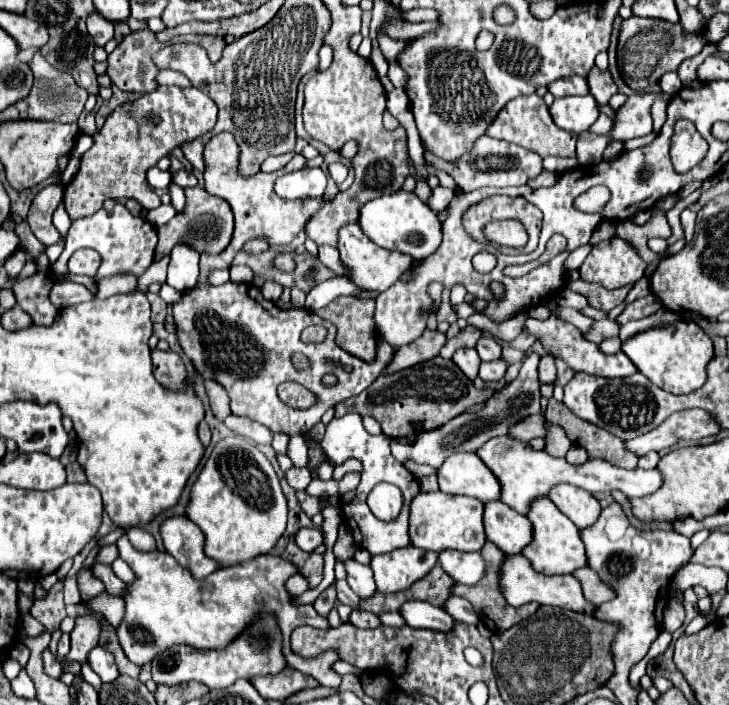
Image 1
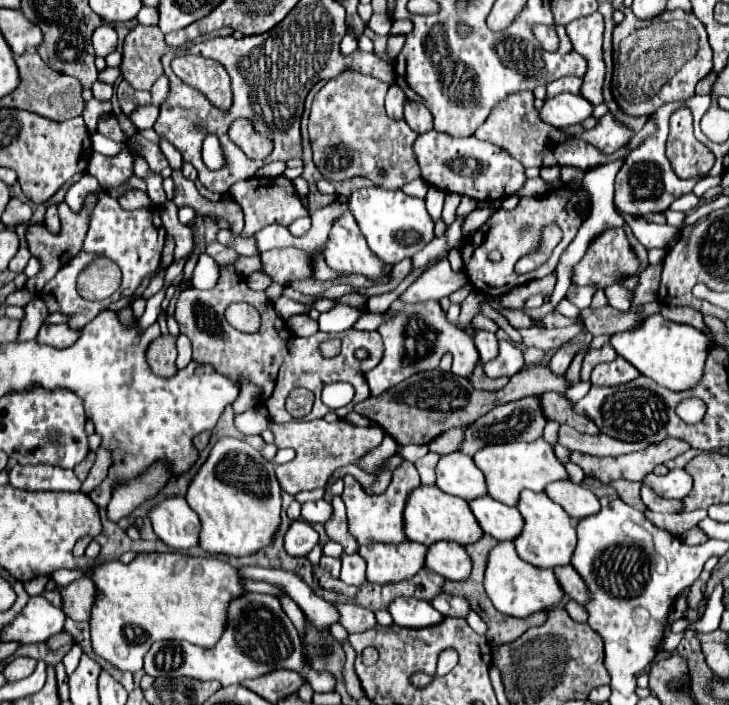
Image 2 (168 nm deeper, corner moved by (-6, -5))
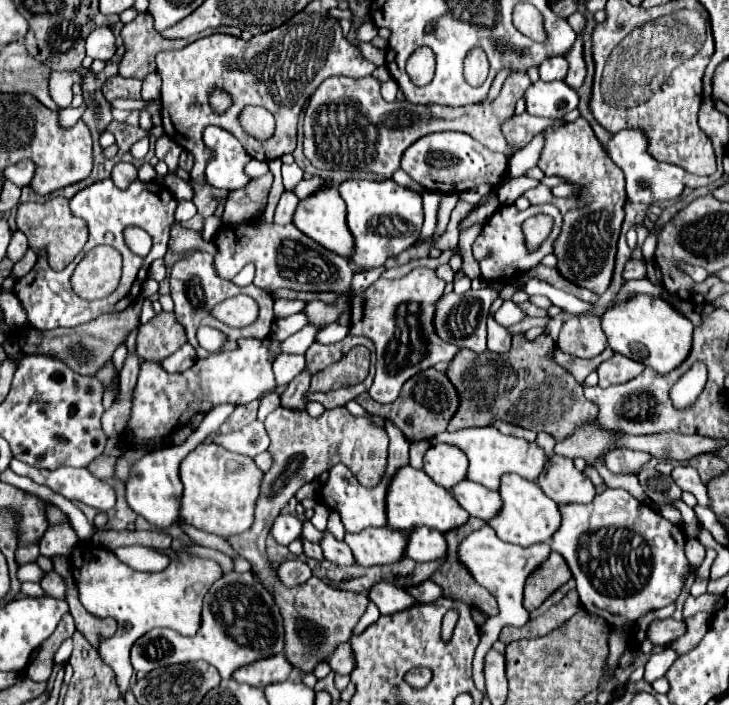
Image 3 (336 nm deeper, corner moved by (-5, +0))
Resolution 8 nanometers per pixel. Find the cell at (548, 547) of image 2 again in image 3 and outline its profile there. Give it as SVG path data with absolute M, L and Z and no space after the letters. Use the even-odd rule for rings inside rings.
M505 474L505 476L501 476L499 494L503 500L501 512L497 512L497 516L493 516L493 520L487 520L487 526L491 526L501 540L519 544L523 548L537 544L537 542L551 540L551 536L555 534L555 530L561 524L559 506L549 496L545 496L545 492L535 482L525 480L517 474Z

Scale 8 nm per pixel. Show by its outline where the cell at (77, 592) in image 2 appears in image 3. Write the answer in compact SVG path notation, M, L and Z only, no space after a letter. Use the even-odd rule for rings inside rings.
M45 572L45 576L41 578L41 586L43 590L51 596L51 598L65 598L65 584L63 578L55 572Z

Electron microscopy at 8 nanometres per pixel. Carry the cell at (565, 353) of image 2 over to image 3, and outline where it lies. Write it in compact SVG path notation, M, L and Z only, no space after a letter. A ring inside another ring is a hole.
M581 314L567 320L561 328L557 346L577 358L595 358L607 348L605 334L599 318L593 314Z

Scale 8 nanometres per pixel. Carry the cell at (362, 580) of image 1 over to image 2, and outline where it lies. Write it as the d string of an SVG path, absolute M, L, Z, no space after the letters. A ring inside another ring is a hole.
M344 555L340 557L342 561L342 571L340 571L340 579L346 585L362 585L366 583L366 561L362 561L362 557L358 555Z

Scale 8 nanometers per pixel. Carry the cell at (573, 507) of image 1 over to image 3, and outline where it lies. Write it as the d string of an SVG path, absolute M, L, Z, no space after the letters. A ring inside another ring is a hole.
M553 454L549 464L545 464L545 472L541 472L537 484L557 504L587 504L595 498L595 486L587 474L577 470L573 460L557 454Z

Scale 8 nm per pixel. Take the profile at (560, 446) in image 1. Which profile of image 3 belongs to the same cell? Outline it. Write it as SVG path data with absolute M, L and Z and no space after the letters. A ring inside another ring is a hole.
M617 448L605 456L605 464L613 474L631 474L637 472L651 456L645 452L635 452L629 448Z

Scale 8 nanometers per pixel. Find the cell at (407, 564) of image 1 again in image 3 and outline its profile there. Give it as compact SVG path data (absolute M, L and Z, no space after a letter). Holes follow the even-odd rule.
M389 526L385 528L365 528L359 534L345 534L345 544L351 548L355 562L361 566L393 564L403 558L407 536Z

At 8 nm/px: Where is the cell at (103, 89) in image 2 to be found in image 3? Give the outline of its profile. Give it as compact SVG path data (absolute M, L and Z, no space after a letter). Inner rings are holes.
M51 72L49 76L49 94L53 96L53 102L63 108L69 106L71 86L81 82L81 74L77 72Z

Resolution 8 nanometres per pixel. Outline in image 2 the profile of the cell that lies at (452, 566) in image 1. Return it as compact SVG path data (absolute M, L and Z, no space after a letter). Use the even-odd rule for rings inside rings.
M438 541L428 549L426 569L450 581L466 581L466 577L470 577L472 561L462 545L452 541Z

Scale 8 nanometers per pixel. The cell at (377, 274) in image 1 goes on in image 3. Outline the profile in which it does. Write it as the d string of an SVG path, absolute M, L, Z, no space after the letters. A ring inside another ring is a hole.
M327 180L317 192L313 192L311 196L307 196L305 200L299 200L297 204L297 212L293 214L293 224L307 234L309 238L313 238L315 242L319 242L321 246L325 246L331 252L337 252L345 258L351 256L353 252L353 236L347 228L347 220L345 220L345 204L337 192L337 186Z

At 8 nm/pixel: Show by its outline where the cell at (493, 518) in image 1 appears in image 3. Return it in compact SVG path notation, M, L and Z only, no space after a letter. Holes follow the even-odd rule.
M467 478L461 480L461 484L455 484L451 494L461 504L461 508L469 512L469 516L477 516L481 520L489 520L501 510L499 492L493 492Z

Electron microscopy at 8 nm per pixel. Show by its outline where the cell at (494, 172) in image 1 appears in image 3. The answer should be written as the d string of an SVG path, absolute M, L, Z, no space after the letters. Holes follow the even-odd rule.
M437 132L423 136L415 144L411 144L401 158L401 168L425 190L461 194L479 184L499 186L507 170L507 156L483 148L483 144L463 132Z

